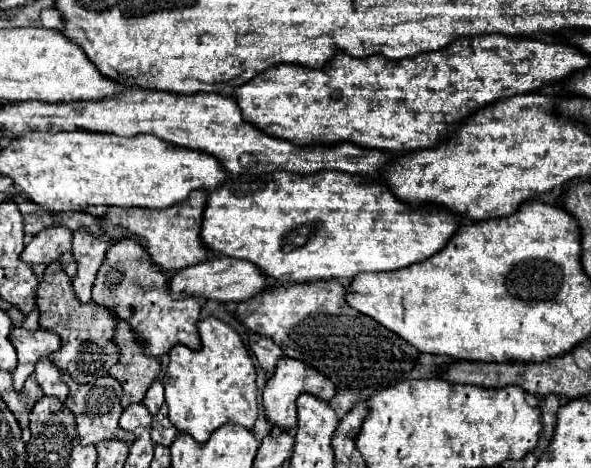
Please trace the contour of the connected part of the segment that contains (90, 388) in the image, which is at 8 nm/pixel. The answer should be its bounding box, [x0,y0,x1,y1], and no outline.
[66,376,134,446]

